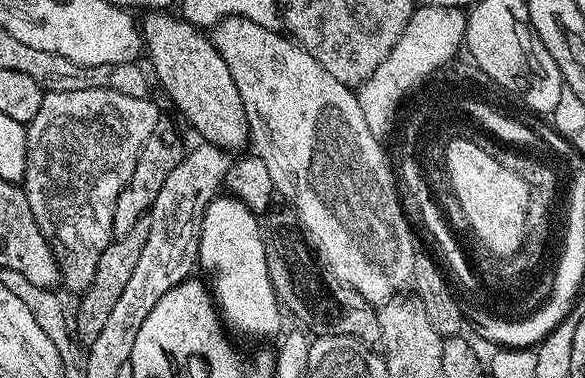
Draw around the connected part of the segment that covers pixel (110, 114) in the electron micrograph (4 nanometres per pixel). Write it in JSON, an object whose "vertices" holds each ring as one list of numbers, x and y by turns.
{"vertices":[[108,88,44,92,37,118,26,125,28,154,21,187,41,234,51,243,51,252,59,263,62,287,74,294,86,292,93,282,97,262,113,239,113,210,117,198,129,178,133,178,133,169,149,134,161,123,159,108,153,100,129,98,129,94]]}

